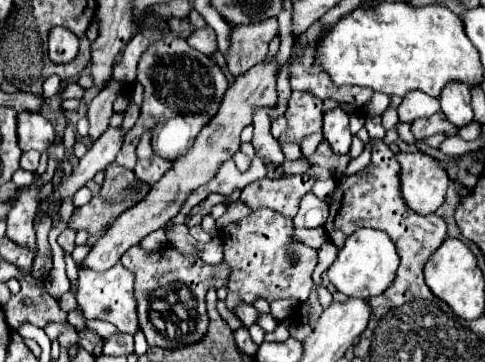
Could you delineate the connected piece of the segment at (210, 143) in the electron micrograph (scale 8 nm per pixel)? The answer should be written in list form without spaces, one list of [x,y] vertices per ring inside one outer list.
[[[271,60],[269,64],[257,64],[251,70],[247,70],[243,76],[235,78],[233,84],[229,84],[225,98],[217,110],[217,114],[211,118],[211,122],[197,134],[191,150],[183,156],[179,156],[173,164],[173,168],[159,180],[153,184],[151,192],[147,194],[145,200],[141,200],[137,206],[133,206],[131,210],[125,210],[113,224],[111,228],[91,246],[91,250],[87,252],[83,264],[89,270],[95,272],[105,272],[109,268],[113,268],[121,256],[133,246],[139,244],[139,240],[143,240],[149,232],[165,228],[165,224],[181,210],[183,202],[189,198],[189,194],[193,190],[197,190],[199,186],[207,184],[219,170],[219,166],[233,158],[233,154],[239,150],[239,134],[245,126],[249,126],[253,122],[253,112],[255,108],[271,108],[277,102],[277,74],[275,74],[275,60]]]

